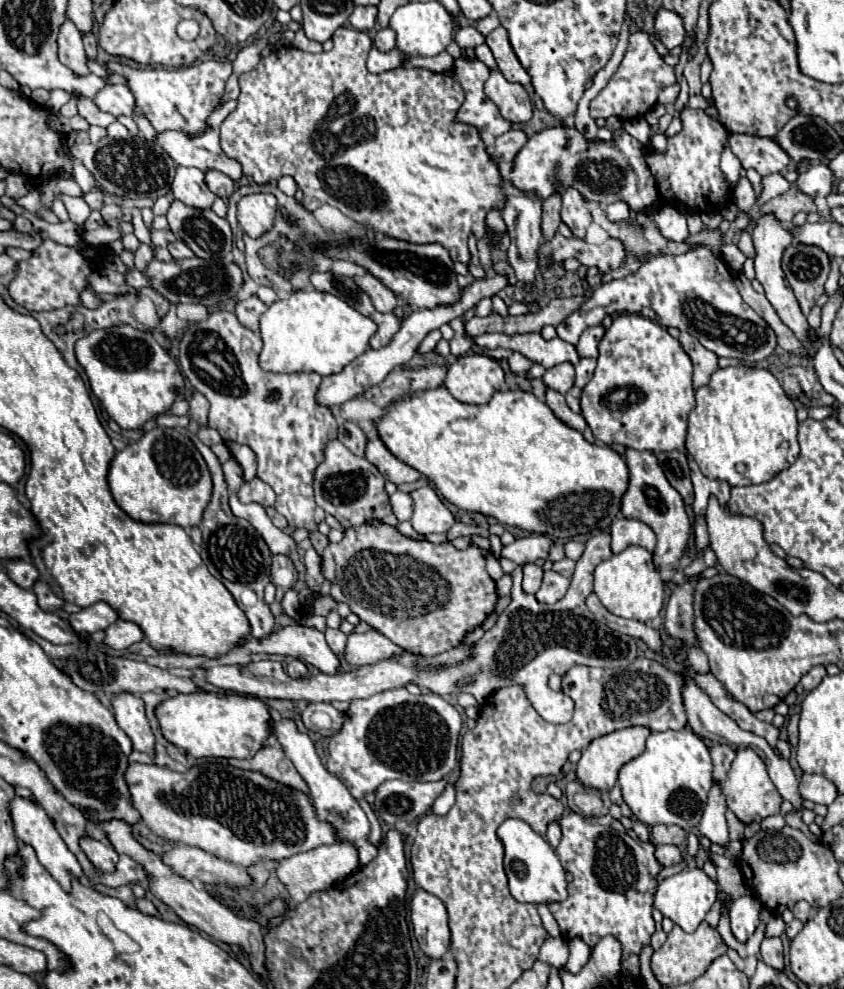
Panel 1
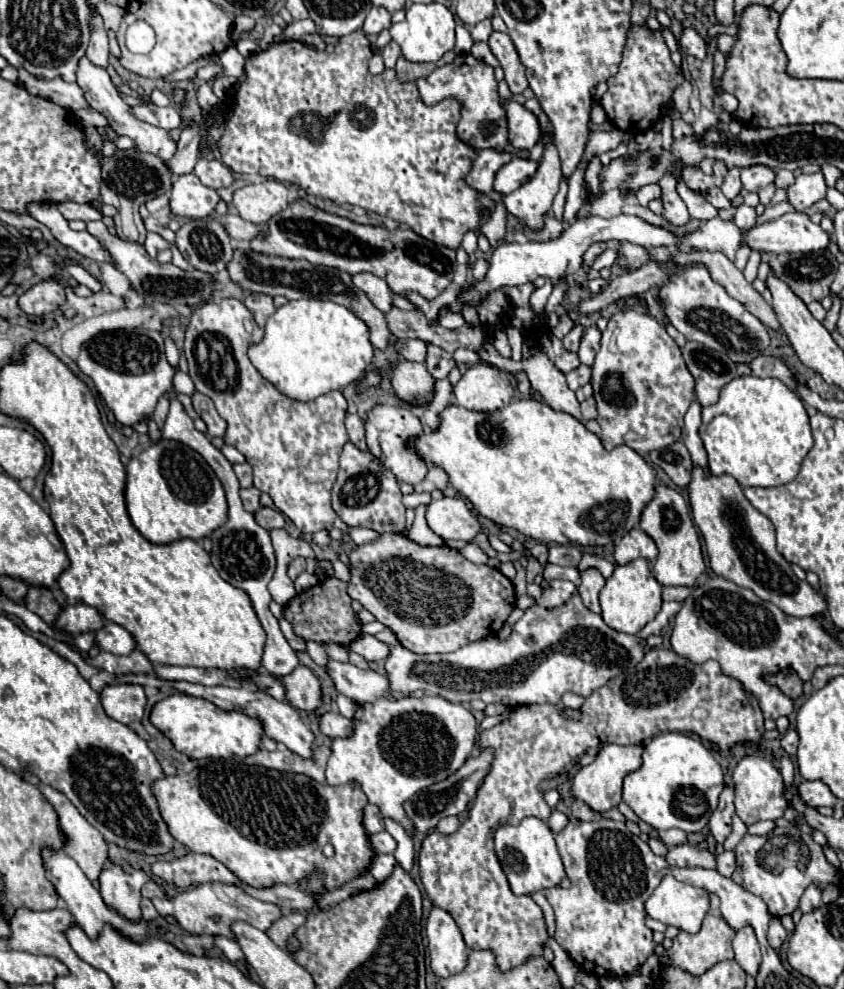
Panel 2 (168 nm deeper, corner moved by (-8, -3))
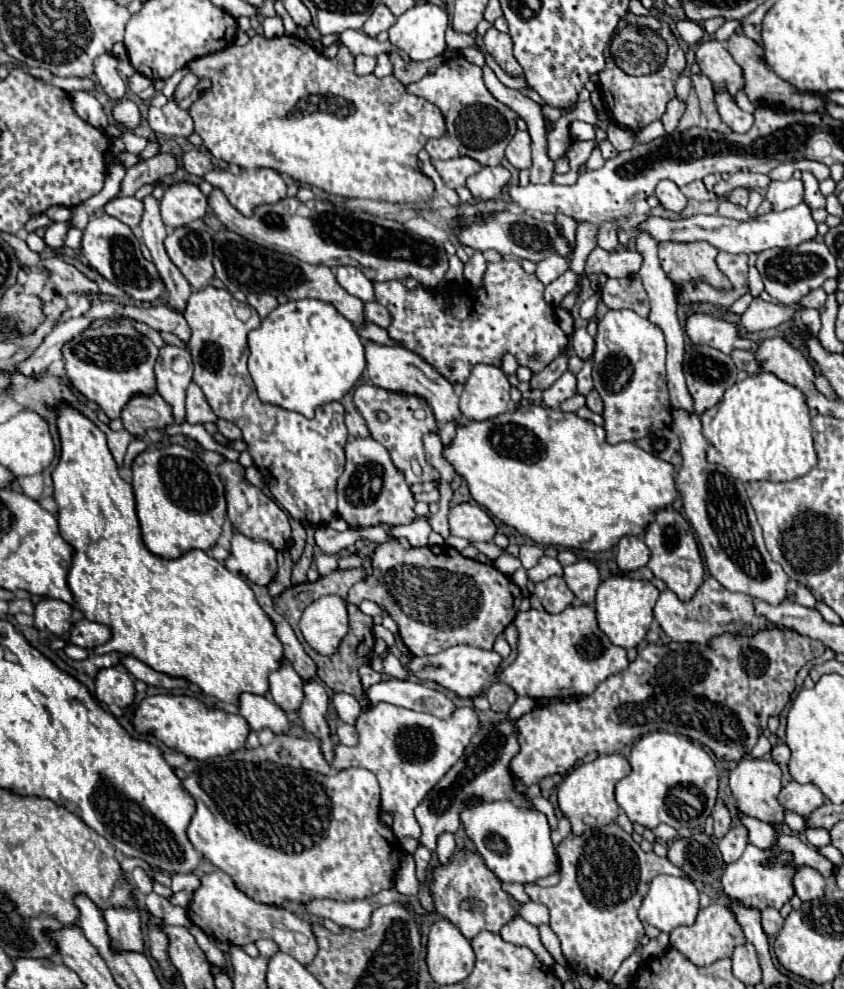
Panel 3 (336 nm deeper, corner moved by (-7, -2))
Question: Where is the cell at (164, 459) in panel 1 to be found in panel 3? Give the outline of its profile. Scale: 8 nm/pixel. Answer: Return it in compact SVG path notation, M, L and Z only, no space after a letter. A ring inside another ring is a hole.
M178 444L144 450L132 462L132 488L142 538L152 554L178 558L192 548L208 550L222 534L226 488L216 468L206 464L196 452Z

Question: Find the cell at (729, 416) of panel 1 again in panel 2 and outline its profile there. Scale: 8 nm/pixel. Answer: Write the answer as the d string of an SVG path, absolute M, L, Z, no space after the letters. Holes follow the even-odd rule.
M755 375L735 377L723 387L715 405L703 407L703 423L699 433L709 455L711 473L729 473L739 481L741 487L777 487L793 481L801 469L801 461L813 447L809 415L801 397L779 379L761 379Z

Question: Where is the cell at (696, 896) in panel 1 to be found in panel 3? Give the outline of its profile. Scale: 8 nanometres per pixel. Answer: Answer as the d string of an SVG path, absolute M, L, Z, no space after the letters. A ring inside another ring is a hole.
M660 874L650 882L650 890L642 900L638 916L642 922L648 922L660 928L662 932L672 932L676 926L692 926L694 918L698 916L698 910L700 910L700 892L694 886L694 882L686 878Z

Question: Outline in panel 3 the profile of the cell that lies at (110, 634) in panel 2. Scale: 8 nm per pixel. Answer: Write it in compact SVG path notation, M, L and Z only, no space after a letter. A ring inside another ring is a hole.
M76 620L70 632L70 642L86 650L92 650L98 644L106 644L108 640L110 640L110 628L90 620Z

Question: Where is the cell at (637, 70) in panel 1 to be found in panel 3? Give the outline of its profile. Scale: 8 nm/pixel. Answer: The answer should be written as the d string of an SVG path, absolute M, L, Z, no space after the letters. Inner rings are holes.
M658 22L656 32L660 34L660 38L668 44L668 56L664 60L664 64L652 72L652 74L644 74L644 76L630 76L626 74L616 62L614 58L610 58L610 54L606 56L606 68L600 72L600 90L602 90L602 100L604 106L610 114L610 118L616 124L626 126L632 132L642 130L644 126L648 126L654 120L660 120L662 114L666 112L666 104L674 98L674 82L676 78L682 74L682 68L686 66L684 60L684 52L676 42L676 36L672 34L672 30L668 28L668 24Z

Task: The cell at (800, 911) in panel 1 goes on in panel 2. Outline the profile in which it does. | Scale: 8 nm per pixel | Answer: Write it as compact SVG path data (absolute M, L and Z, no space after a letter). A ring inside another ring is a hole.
M809 885L805 889L805 893L801 895L801 901L799 901L799 909L801 913L809 913L813 909L817 909L821 905L821 889L815 887L815 885Z

